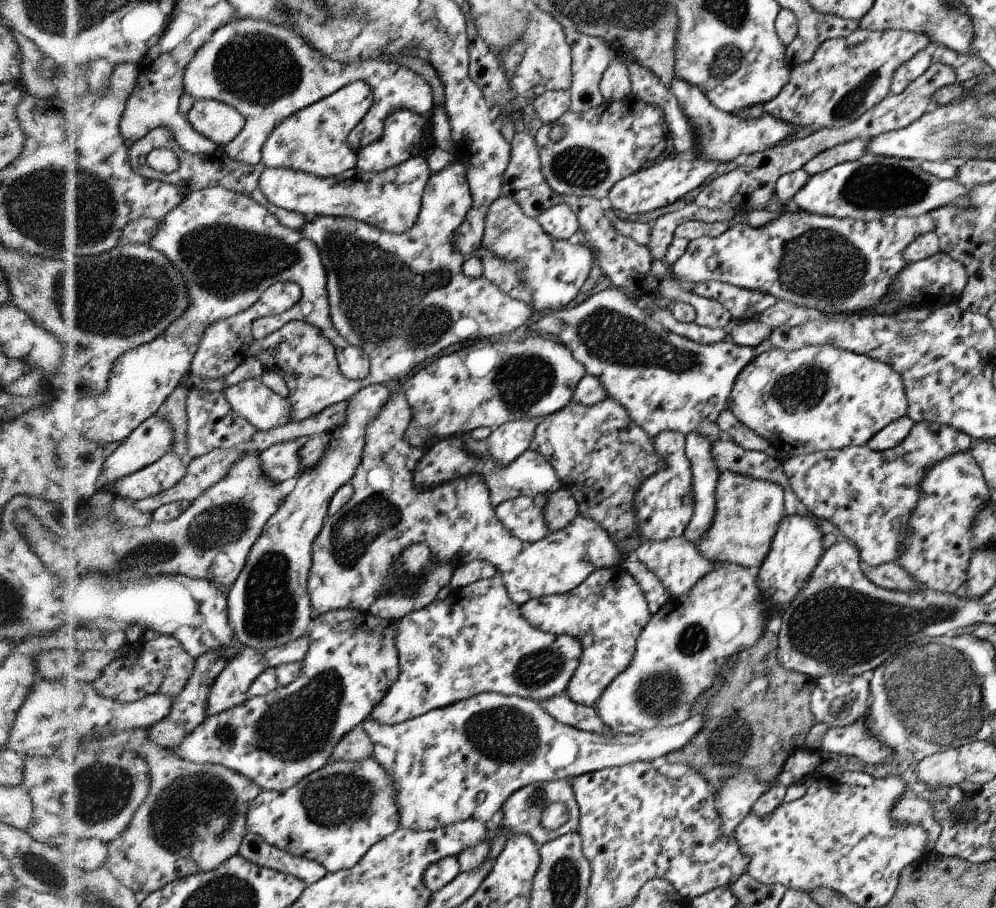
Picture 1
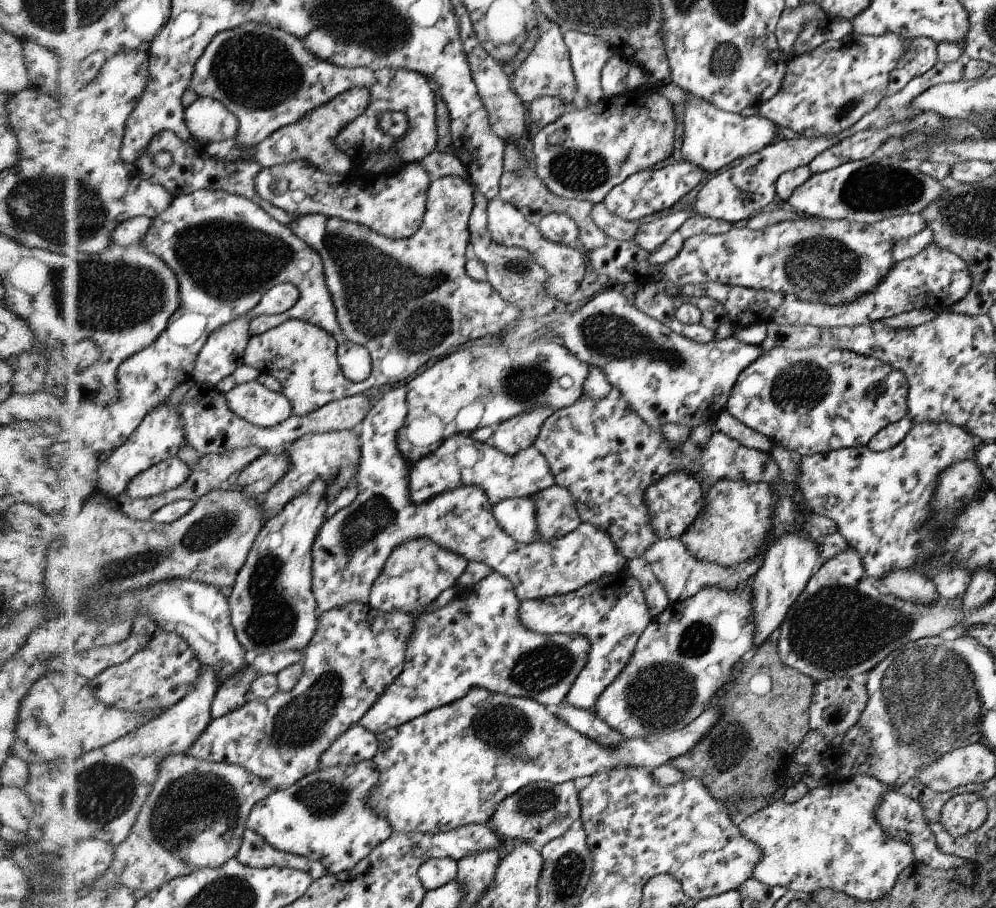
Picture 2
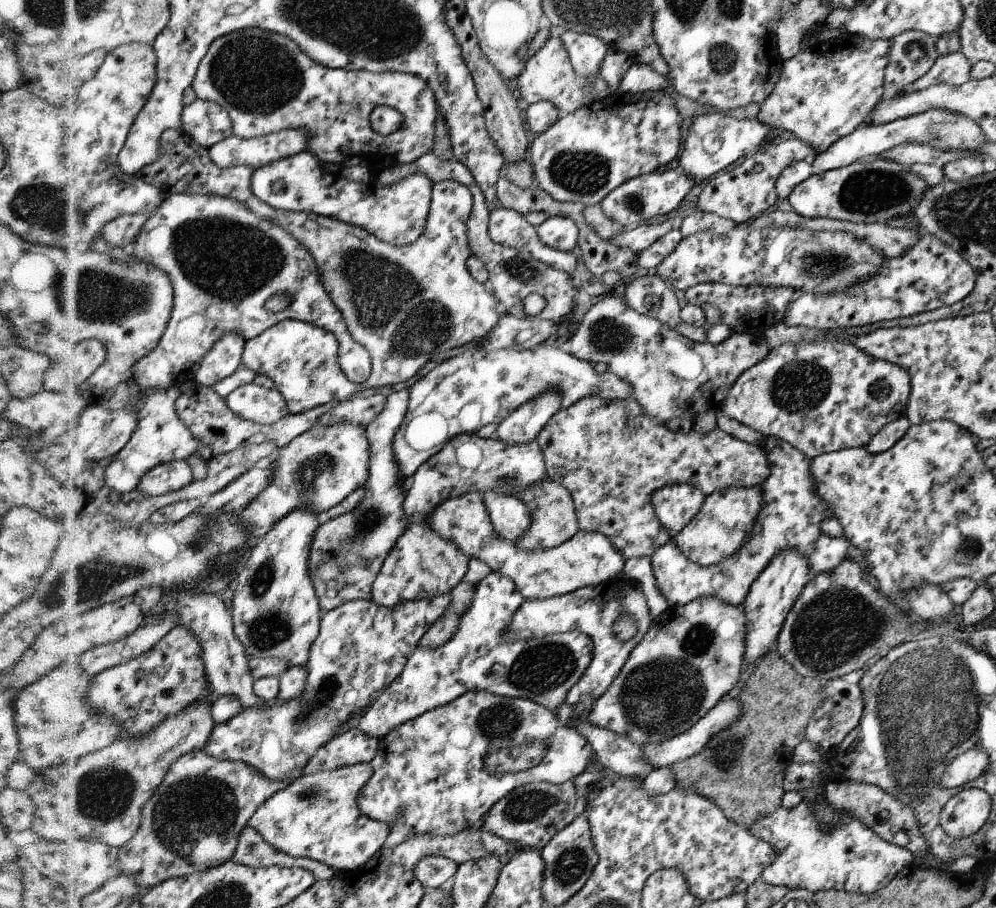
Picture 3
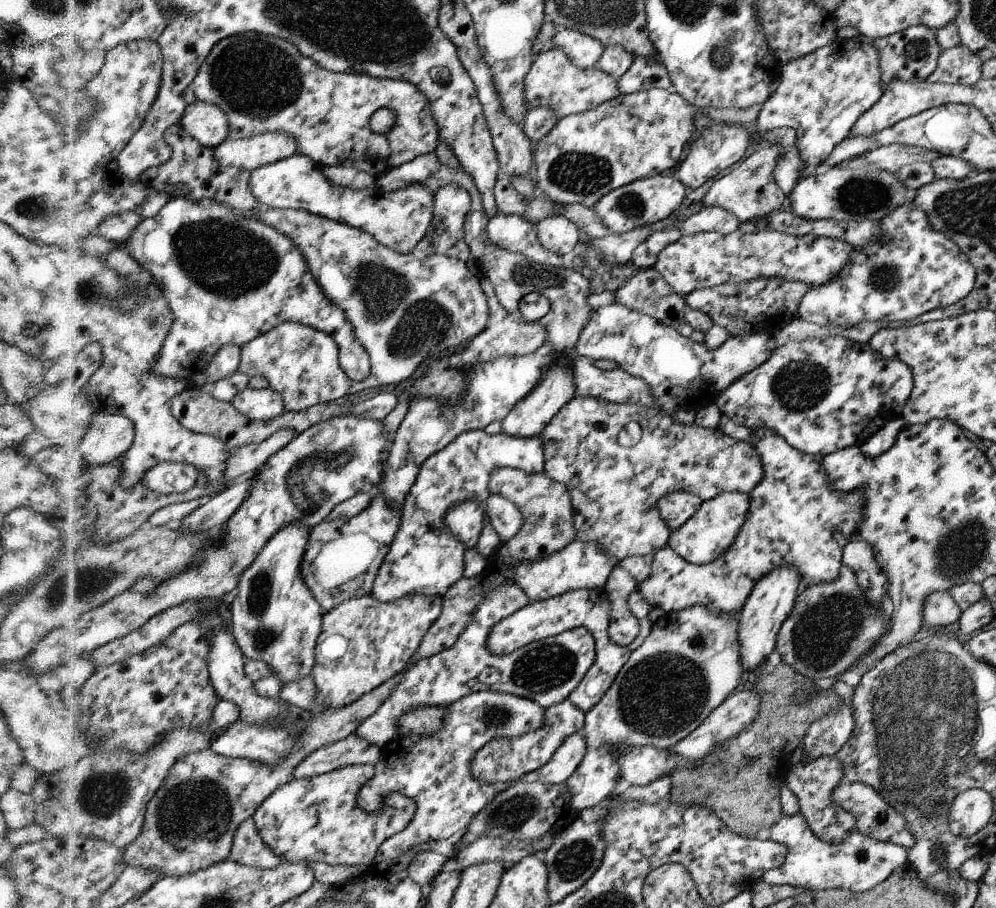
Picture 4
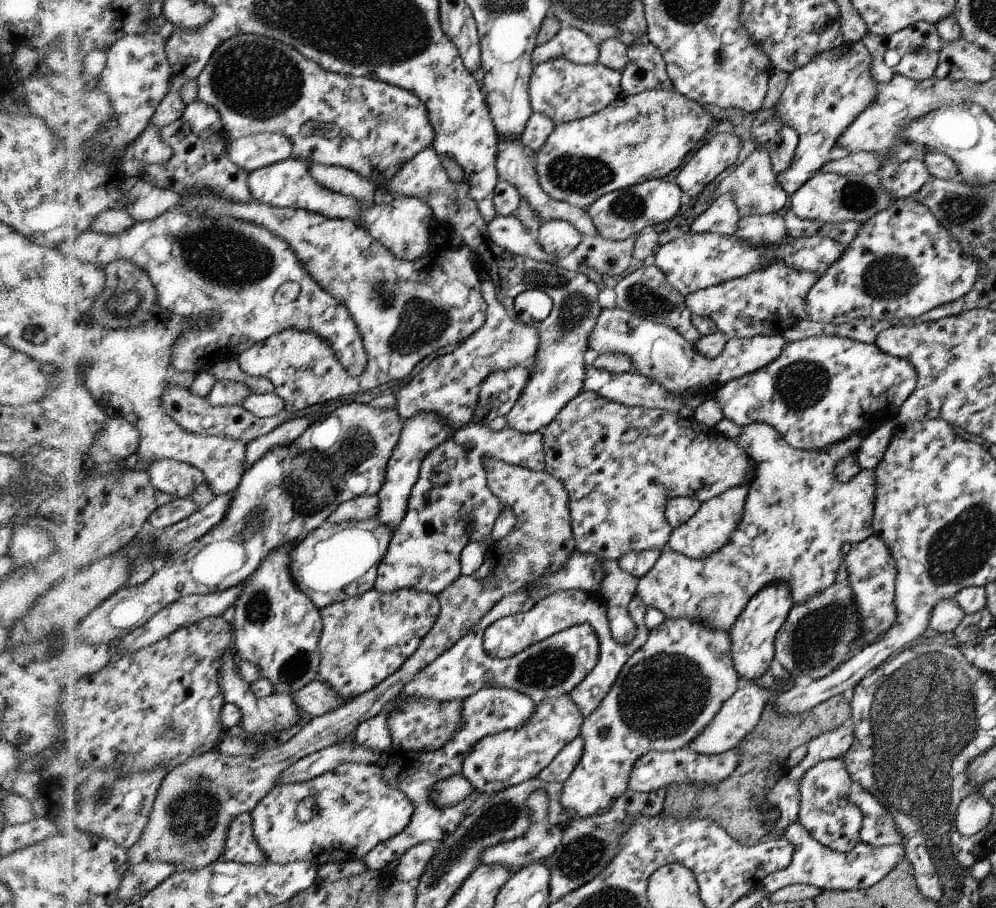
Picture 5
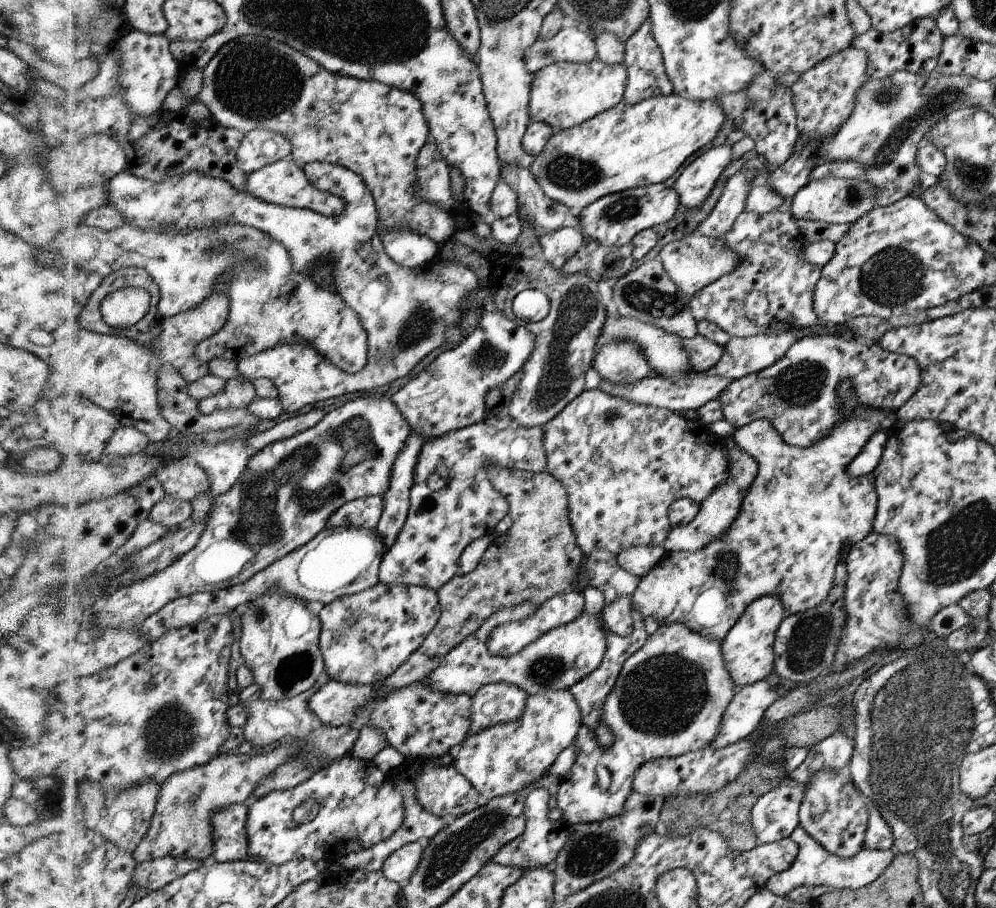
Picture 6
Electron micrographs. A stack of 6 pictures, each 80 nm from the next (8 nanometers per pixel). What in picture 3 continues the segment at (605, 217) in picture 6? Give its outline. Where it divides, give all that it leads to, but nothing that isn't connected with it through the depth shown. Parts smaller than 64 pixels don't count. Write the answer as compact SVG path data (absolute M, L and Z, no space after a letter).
M653 170L653 173L643 174L629 181L623 182L617 189L610 192L599 203L603 214L621 224L621 226L637 226L639 223L665 218L668 212L672 212L680 203L685 194L695 186L696 182L691 175L684 171Z

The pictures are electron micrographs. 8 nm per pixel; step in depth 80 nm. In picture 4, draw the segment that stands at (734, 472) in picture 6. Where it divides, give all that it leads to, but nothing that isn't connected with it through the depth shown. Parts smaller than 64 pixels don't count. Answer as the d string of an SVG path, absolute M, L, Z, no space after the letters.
M731 491L717 494L710 500L703 500L700 509L689 518L680 529L673 530L668 538L668 546L680 558L695 565L709 564L717 556L725 554L725 550L733 545L733 540L745 522L745 514L749 510L749 494Z

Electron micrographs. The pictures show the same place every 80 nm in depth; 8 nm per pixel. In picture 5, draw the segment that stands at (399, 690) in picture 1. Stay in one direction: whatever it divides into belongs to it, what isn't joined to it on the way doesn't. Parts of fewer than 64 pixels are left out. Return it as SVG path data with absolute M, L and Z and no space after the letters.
M527 593L507 594L500 601L493 604L477 622L473 629L464 634L452 647L445 650L440 657L429 662L428 666L420 671L410 681L401 693L389 701L380 713L363 721L354 730L354 740L365 747L385 752L392 746L392 732L389 727L389 712L399 704L399 700L407 698L423 698L435 702L461 701L463 698L476 694L485 688L503 688L525 694L533 703L545 702L551 698L559 698L571 693L587 675L596 667L599 661L599 636L595 634L588 623L571 626L561 630L544 641L527 646L521 653L510 658L492 658L484 651L482 645L483 635L493 622L516 613L527 612L534 604L534 598Z

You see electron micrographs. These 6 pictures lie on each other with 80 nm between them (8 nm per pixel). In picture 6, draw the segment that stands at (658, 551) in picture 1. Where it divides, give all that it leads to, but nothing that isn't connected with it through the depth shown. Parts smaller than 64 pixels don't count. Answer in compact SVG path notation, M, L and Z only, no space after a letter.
M841 381L840 385L836 386L836 396L842 405L840 414L843 417L840 418L838 423L832 426L832 429L828 430L828 433L824 437L816 440L807 448L796 447L786 443L767 419L757 419L756 421L748 422L747 425L740 426L735 430L732 438L736 442L736 445L743 452L752 456L756 464L755 476L748 486L749 494L745 493L744 496L745 506L740 506L741 514L737 513L737 522L733 522L733 526L729 525L727 532L720 534L721 537L709 541L703 549L696 550L695 552L666 551L665 555L660 558L660 561L646 575L643 575L639 579L630 600L630 607L638 612L641 619L644 620L647 616L653 616L659 625L681 623L705 638L721 642L731 632L732 626L736 624L736 621L742 616L747 606L751 605L759 597L768 597L769 595L778 597L784 607L785 616L803 613L825 602L835 581L836 564L841 562L841 550L847 544L856 543L869 534L869 532L872 532L872 522L876 512L877 502L874 476L872 473L869 473L859 478L851 478L847 475L847 466L862 452L873 433L879 433L880 431L888 433L897 424L895 412L883 408L868 407L863 403L859 404L854 393L854 386L849 381Z

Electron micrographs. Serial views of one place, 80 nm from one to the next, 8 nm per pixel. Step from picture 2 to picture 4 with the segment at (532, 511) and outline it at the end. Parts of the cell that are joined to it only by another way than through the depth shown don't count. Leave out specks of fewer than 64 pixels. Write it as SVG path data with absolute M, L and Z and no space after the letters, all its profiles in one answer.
M490 493L485 498L484 511L488 514L496 542L507 542L521 530L524 519L519 508L503 496Z

